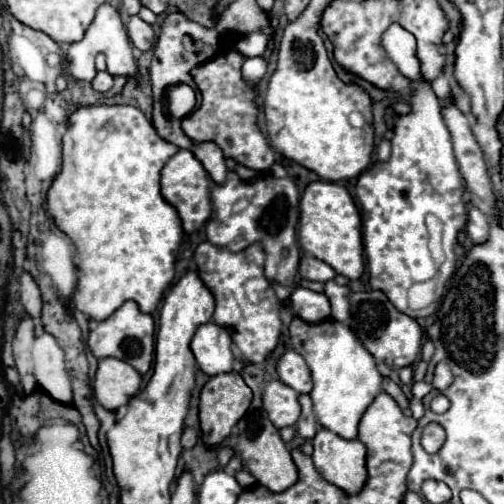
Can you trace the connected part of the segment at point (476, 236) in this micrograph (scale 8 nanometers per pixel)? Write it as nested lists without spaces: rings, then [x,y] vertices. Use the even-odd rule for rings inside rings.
[[[471,207],[469,219],[467,219],[467,233],[473,243],[483,243],[489,233],[489,217],[485,213],[481,213],[479,209]]]

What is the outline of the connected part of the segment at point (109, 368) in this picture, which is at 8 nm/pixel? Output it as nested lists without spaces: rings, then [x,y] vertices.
[[[115,357],[99,359],[99,369],[95,373],[95,397],[97,401],[109,409],[117,411],[127,405],[131,397],[135,397],[141,389],[141,375],[127,363]]]

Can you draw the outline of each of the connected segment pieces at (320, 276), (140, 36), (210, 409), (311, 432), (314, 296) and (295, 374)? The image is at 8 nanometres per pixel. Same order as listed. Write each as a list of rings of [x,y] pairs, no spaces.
[[[303,255],[301,265],[299,265],[299,275],[303,279],[309,279],[309,281],[327,283],[327,281],[335,279],[337,273],[327,263],[323,263],[323,261],[319,261],[319,259],[311,257],[311,255]]]
[[[133,15],[133,17],[127,21],[125,29],[127,29],[127,35],[129,35],[131,43],[133,43],[139,51],[147,51],[147,49],[153,47],[153,43],[155,43],[155,31],[153,31],[153,27],[151,27],[149,23],[145,23],[141,17]]]
[[[231,371],[231,373],[221,373],[221,375],[211,377],[205,383],[205,387],[201,391],[201,401],[199,401],[199,419],[201,419],[203,441],[211,447],[217,447],[225,437],[229,437],[233,427],[237,425],[237,421],[247,413],[251,399],[253,399],[253,391],[247,387],[241,373]]]
[[[301,395],[301,397],[299,397],[299,403],[301,403],[301,407],[303,407],[303,413],[301,413],[295,429],[297,429],[297,435],[299,435],[301,439],[311,441],[311,437],[315,437],[315,433],[317,433],[317,429],[319,429],[319,427],[317,427],[317,421],[315,421],[315,415],[313,415],[313,407],[311,407],[311,397],[309,397],[309,395]]]
[[[297,287],[291,293],[291,309],[297,317],[303,317],[303,321],[319,323],[331,317],[331,303],[323,293],[315,293],[303,287]]]
[[[287,351],[277,363],[277,373],[279,373],[279,379],[285,385],[293,387],[297,393],[311,393],[313,389],[311,371],[299,353]]]

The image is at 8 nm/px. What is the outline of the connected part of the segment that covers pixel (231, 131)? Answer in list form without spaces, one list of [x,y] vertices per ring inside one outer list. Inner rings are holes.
[[[223,35],[221,39],[223,41],[221,41],[221,49],[219,49],[217,57],[213,57],[211,61],[207,61],[191,71],[193,79],[201,91],[201,109],[183,119],[183,123],[181,123],[183,131],[195,143],[215,141],[223,149],[225,157],[231,157],[249,169],[267,171],[275,163],[275,159],[273,159],[273,149],[269,147],[265,135],[255,125],[257,107],[253,105],[253,99],[257,95],[257,87],[253,87],[253,89],[247,87],[241,77],[241,63],[245,57],[233,49],[233,37]]]

